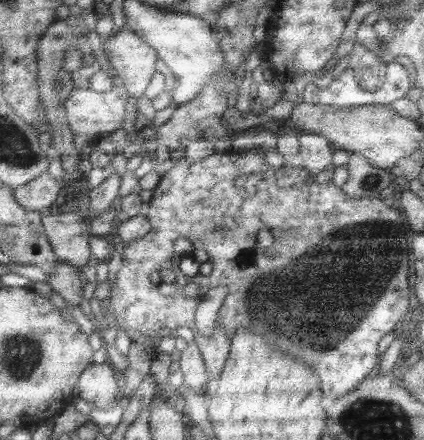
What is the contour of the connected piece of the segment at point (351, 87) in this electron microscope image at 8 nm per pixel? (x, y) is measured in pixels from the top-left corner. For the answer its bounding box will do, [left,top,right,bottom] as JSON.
[302,68,408,108]

